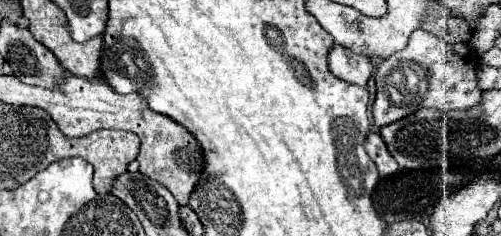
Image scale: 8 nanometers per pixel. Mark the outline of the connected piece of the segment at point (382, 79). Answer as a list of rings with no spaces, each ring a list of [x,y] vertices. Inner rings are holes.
[[[418,28],[410,36],[408,46],[400,54],[390,56],[390,60],[384,60],[376,72],[378,94],[372,108],[374,124],[382,128],[414,114],[422,106],[446,112],[474,108],[474,104],[478,106],[482,102],[482,90],[477,84],[476,55],[476,51],[466,43],[446,44],[434,34]]]

